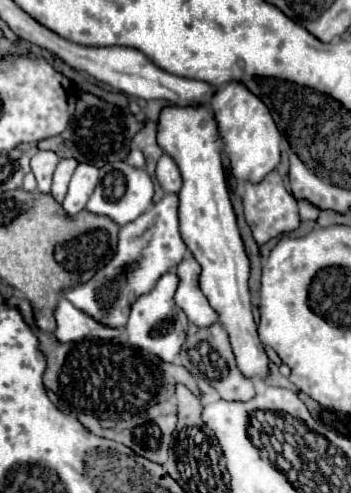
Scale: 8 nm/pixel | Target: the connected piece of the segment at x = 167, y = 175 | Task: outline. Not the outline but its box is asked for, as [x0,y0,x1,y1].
[156,155,182,193]

